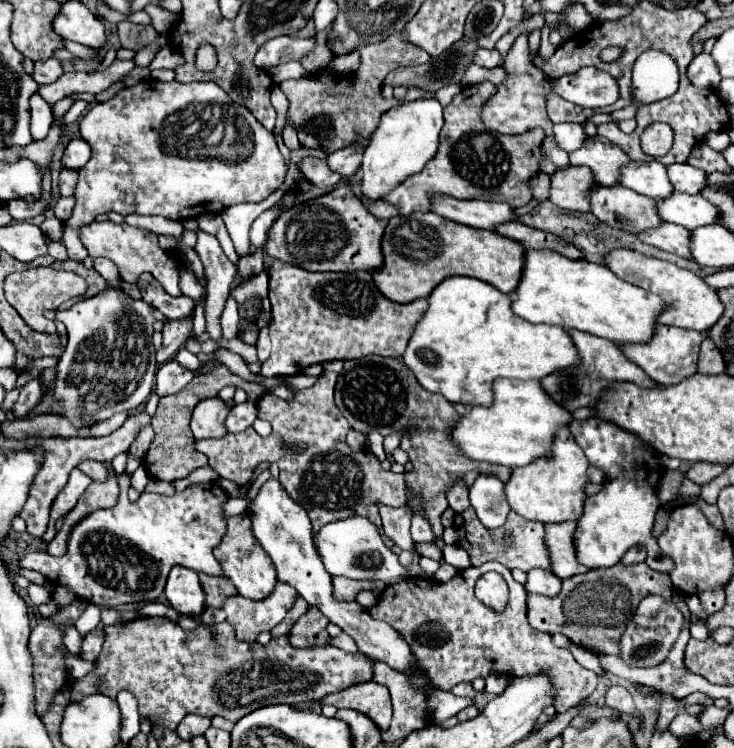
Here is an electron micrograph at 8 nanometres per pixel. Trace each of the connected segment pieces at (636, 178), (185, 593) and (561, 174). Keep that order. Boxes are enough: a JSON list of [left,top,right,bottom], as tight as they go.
[[622,161,674,199],[166,567,206,617],[550,167,596,211]]

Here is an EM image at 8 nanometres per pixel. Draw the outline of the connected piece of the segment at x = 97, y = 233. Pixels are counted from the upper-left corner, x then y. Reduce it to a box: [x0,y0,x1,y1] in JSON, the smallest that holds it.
[80,221,184,295]

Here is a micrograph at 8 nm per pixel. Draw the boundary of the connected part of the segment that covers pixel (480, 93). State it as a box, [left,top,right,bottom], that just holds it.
[398,83,544,215]

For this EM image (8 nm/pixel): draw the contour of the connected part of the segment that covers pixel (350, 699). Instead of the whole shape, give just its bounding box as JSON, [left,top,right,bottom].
[322,681,392,731]

